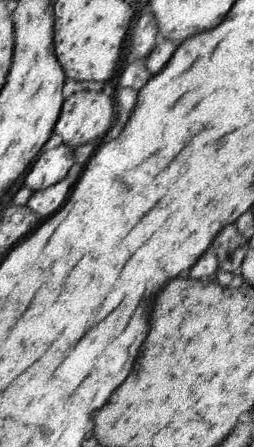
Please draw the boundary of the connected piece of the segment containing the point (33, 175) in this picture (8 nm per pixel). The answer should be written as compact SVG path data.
M60 144L58 148L42 151L36 163L29 168L24 186L33 192L42 191L66 178L68 170L74 164L74 152Z

